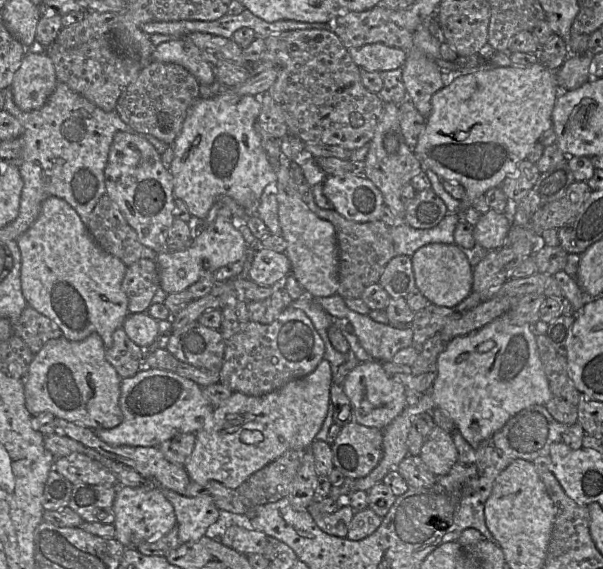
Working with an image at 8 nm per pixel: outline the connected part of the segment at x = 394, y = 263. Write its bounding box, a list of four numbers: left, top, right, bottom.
[378,256,417,298]

